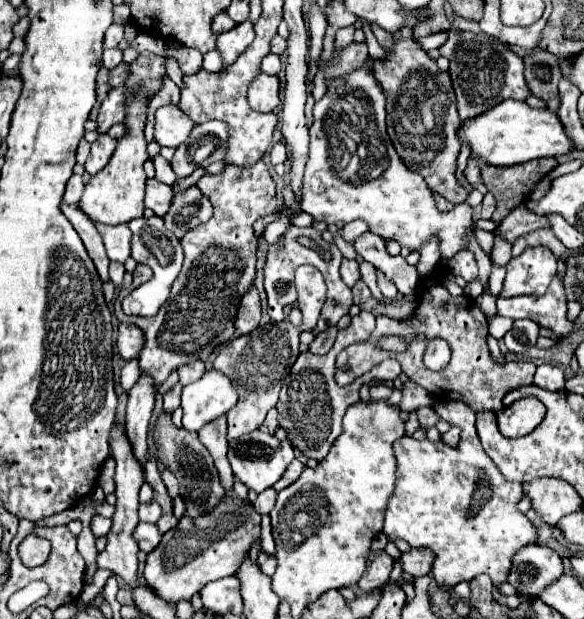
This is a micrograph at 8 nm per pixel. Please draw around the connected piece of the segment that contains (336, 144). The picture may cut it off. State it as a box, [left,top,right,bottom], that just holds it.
[301,66,491,266]

